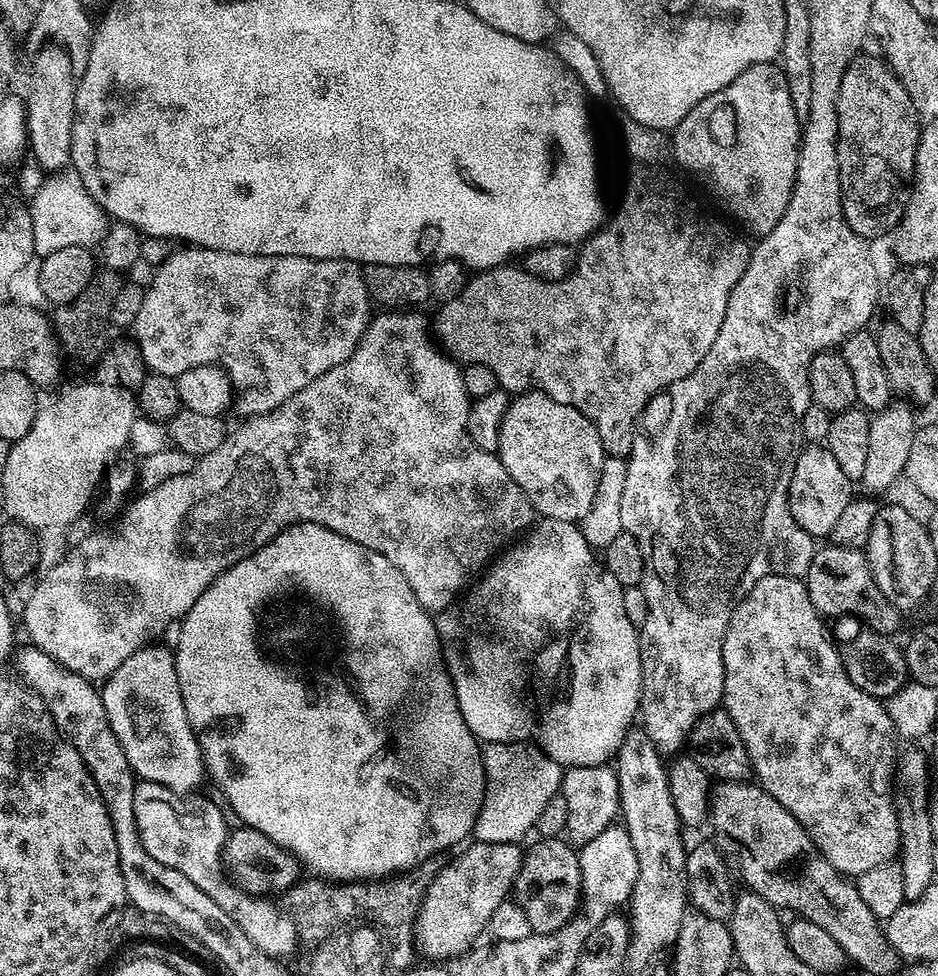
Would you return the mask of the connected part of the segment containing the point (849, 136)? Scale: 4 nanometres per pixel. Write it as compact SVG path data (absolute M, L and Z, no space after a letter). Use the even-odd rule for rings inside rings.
M861 54L850 62L846 74L842 74L842 90L838 90L838 174L842 190L842 210L850 230L863 240L875 242L879 236L893 231L904 217L904 206L916 174L916 147L922 131L921 121L910 102L910 94L902 86L892 69L879 55Z

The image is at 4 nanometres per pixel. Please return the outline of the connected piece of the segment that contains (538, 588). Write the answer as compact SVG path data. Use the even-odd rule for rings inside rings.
M541 519L523 537L523 540L524 545L520 545L520 542L513 543L479 577L475 587L451 611L445 610L435 617L440 649L444 651L444 663L448 665L448 673L454 682L454 694L458 698L458 710L462 710L462 718L466 726L470 726L477 740L484 744L531 742L565 769L608 764L615 757L623 740L633 727L632 719L634 721L637 719L640 710L640 692L644 688L642 686L642 662L640 661L640 634L630 622L630 618L626 618L626 610L622 606L625 588L620 585L618 578L614 578L614 574L610 574L610 570L604 567L601 557L588 545L576 524L561 520Z

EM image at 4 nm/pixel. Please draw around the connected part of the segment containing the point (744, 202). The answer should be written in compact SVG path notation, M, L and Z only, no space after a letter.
M775 63L771 64L755 64L746 70L742 70L742 74L738 74L738 78L734 78L734 82L730 82L730 86L722 86L722 90L718 90L714 94L710 94L706 98L702 98L702 102L698 102L698 106L694 106L694 110L690 110L690 114L686 114L686 118L682 118L682 122L677 124L670 136L670 152L676 160L688 172L701 172L704 176L712 179L712 184L716 187L718 195L724 199L724 204L753 232L753 237L759 238L770 234L770 230L774 230L774 226L778 226L778 222L786 214L786 206L792 197L794 190L794 182L796 181L796 171L798 170L798 158L800 157L800 135L802 133L802 125L798 122L798 117L794 112L793 103L790 102L790 91L784 77L784 71Z

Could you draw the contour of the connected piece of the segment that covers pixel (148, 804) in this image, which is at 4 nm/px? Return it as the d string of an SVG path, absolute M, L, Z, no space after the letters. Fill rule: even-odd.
M140 780L134 790L134 818L138 821L138 834L142 846L150 857L166 867L173 867L186 874L198 889L205 891L246 930L246 934L258 947L270 956L284 958L294 945L294 929L291 919L283 918L268 898L249 896L226 878L222 867L224 844L228 840L230 824L224 821L225 809L212 800L203 800L200 794L175 792L153 780Z

